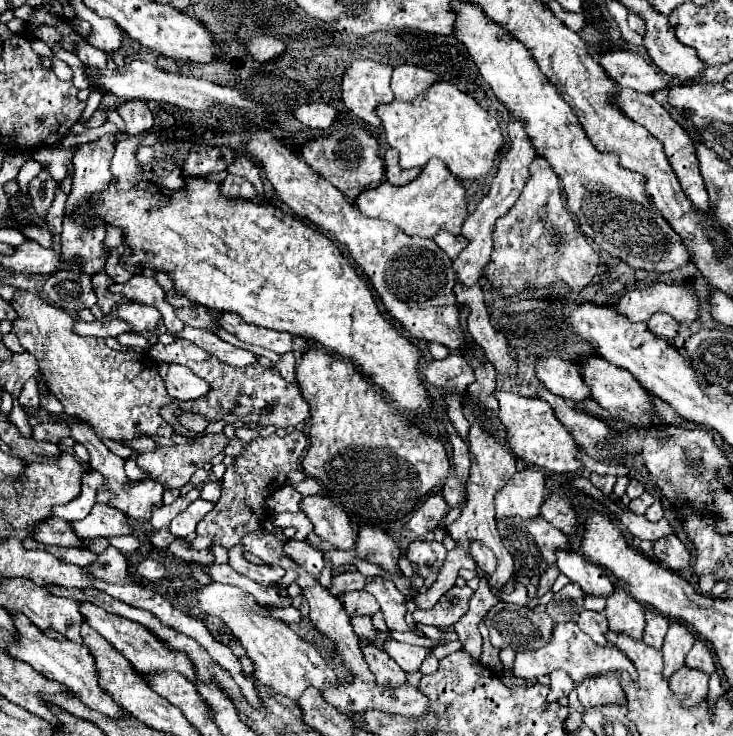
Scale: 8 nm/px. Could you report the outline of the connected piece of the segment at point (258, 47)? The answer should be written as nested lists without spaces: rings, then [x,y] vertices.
[[[252,36],[248,40],[248,52],[258,62],[268,62],[284,52],[284,44],[272,36]]]

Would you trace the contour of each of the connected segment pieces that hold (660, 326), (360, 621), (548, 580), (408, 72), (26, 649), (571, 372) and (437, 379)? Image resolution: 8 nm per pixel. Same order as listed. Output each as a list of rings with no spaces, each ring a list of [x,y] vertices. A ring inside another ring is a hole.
[[[658,312],[658,314],[654,314],[654,316],[648,320],[648,330],[654,332],[656,336],[660,336],[660,338],[672,340],[672,338],[678,334],[678,330],[680,330],[680,322],[674,320],[674,318],[670,318],[668,314]]]
[[[354,616],[354,618],[350,618],[350,624],[354,628],[354,634],[356,634],[358,642],[362,642],[362,644],[376,644],[380,632],[374,628],[372,618],[368,618],[368,616]]]
[[[550,566],[542,576],[540,576],[540,584],[538,584],[538,596],[544,596],[550,588],[552,588],[552,584],[554,584],[554,580],[556,580],[556,576],[560,574],[560,570],[556,568],[556,566]]]
[[[404,64],[404,66],[394,68],[392,90],[396,94],[396,100],[410,102],[410,100],[416,100],[418,96],[424,96],[426,88],[430,88],[430,84],[434,84],[438,80],[440,78],[426,68]]]
[[[22,614],[14,616],[14,626],[18,630],[18,640],[14,644],[8,644],[8,652],[14,658],[18,658],[22,662],[28,662],[36,672],[44,674],[46,678],[68,686],[88,708],[92,708],[96,712],[102,712],[106,716],[112,716],[114,720],[126,716],[126,710],[120,704],[116,704],[114,698],[98,684],[98,670],[96,670],[96,664],[94,664],[94,656],[90,654],[90,650],[84,644],[74,644],[70,640],[58,642],[58,640],[46,638],[44,632],[40,628],[36,628]]]
[[[540,358],[536,362],[538,380],[554,394],[568,400],[582,400],[590,396],[590,388],[580,376],[580,370],[574,362],[560,358]]]
[[[450,354],[446,360],[434,360],[426,368],[426,380],[442,388],[448,404],[448,417],[459,433],[458,436],[468,444],[470,422],[464,417],[461,396],[466,386],[476,380],[474,370],[462,356]]]

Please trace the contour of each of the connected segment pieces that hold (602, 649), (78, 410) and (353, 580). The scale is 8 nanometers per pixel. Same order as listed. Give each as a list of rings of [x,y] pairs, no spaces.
[[[574,622],[556,624],[554,626],[554,636],[552,636],[550,644],[546,644],[544,648],[534,650],[534,652],[524,652],[524,654],[518,652],[516,660],[514,660],[514,668],[512,668],[512,672],[516,676],[522,676],[522,678],[546,676],[546,674],[550,674],[554,670],[568,672],[568,676],[576,684],[580,684],[586,678],[592,678],[592,676],[598,676],[598,674],[610,674],[610,672],[616,672],[616,674],[628,672],[630,676],[634,676],[634,664],[622,650],[618,650],[612,644],[600,646],[600,644],[592,642]]]
[[[24,290],[18,292],[18,298],[14,300],[12,306],[18,312],[18,318],[12,322],[14,334],[18,336],[24,350],[38,360],[38,366],[46,380],[48,390],[62,402],[64,412],[68,416],[86,420],[88,424],[94,426],[100,438],[108,438],[114,442],[132,442],[142,436],[164,436],[164,438],[174,436],[172,426],[160,416],[160,408],[170,404],[172,398],[166,392],[166,382],[162,380],[162,376],[158,376],[158,364],[150,360],[148,354],[136,354],[134,350],[128,350],[124,354],[124,352],[108,348],[102,338],[74,334],[72,318],[66,312],[62,312],[60,308],[48,306],[44,300]]]
[[[342,572],[332,578],[332,594],[340,596],[342,592],[354,592],[354,590],[364,590],[366,584],[374,580],[372,576],[364,576],[360,572]]]

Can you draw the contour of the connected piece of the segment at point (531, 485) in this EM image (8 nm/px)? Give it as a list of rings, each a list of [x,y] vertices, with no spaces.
[[[520,470],[496,496],[496,520],[540,516],[544,504],[544,474],[538,470]]]

